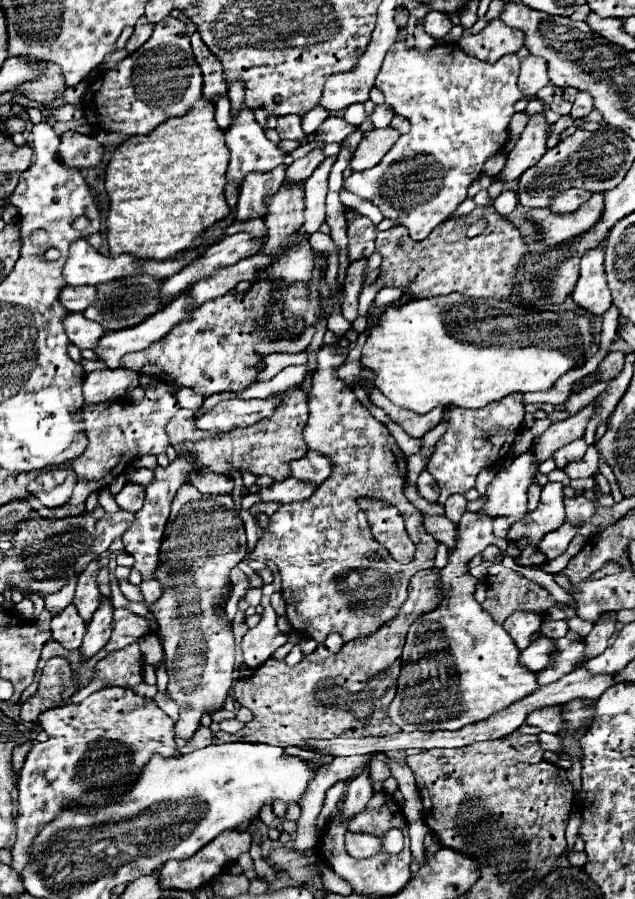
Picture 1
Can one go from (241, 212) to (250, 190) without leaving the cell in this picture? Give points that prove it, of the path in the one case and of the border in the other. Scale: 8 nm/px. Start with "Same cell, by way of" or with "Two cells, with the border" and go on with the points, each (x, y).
Same cell, by way of (247, 201)

